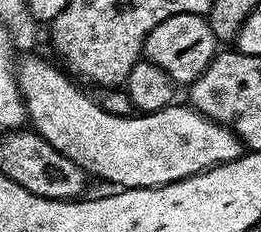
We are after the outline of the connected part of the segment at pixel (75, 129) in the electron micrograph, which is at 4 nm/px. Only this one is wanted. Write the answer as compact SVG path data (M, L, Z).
M34 52L27 53L16 62L18 90L22 93L22 103L26 105L29 125L34 133L48 140L48 144L52 144L56 152L68 156L68 160L76 163L81 170L86 171L87 175L94 177L95 174L96 177L111 182L114 185L111 187L139 190L153 186L167 186L193 174L210 170L214 166L219 166L221 162L231 162L241 158L244 153L241 140L227 126L206 118L189 104L166 106L154 114L138 112L131 117L113 115L97 101L93 102L82 91L85 89L63 69L57 65L54 67L52 63L45 62L36 55Z

